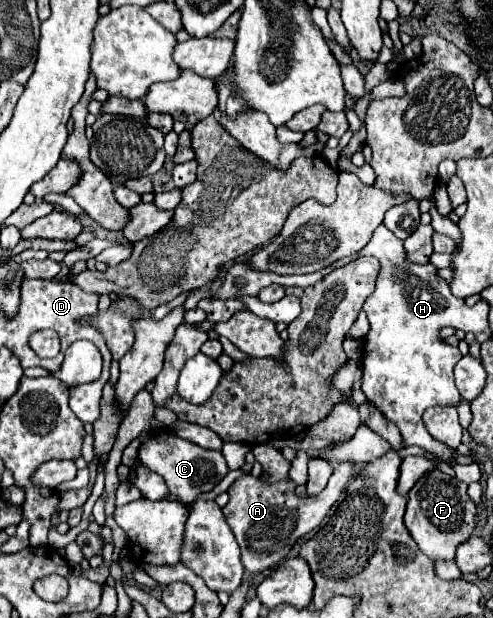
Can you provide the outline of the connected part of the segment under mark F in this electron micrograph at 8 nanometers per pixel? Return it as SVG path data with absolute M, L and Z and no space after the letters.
M435 468L423 476L409 492L405 526L423 554L433 560L455 560L455 550L459 544L475 532L477 508L467 496L467 484L455 478L453 468Z

